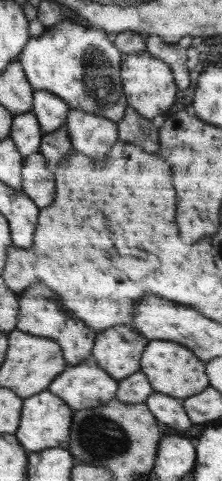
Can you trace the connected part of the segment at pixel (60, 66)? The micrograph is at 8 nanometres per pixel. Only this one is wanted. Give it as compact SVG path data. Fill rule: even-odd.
M62 18L57 24L46 27L40 36L32 37L18 60L35 90L55 93L71 109L83 109L116 124L120 122L128 107L120 75L121 51L103 29L85 28L69 18Z

